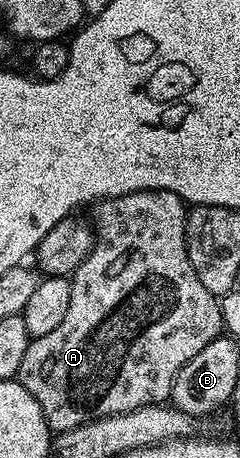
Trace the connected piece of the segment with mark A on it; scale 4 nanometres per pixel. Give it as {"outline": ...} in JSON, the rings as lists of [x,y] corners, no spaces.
{"outline":[[[144,190],[117,196],[115,200],[103,200],[94,210],[95,221],[93,220],[93,223],[96,225],[94,248],[69,277],[68,314],[64,314],[64,322],[60,322],[60,326],[56,326],[56,330],[31,339],[28,350],[24,354],[24,362],[20,362],[20,370],[16,377],[24,386],[24,390],[28,390],[28,394],[32,394],[32,398],[36,398],[36,402],[40,402],[40,410],[44,414],[47,424],[50,425],[51,433],[54,434],[71,432],[73,428],[80,427],[88,420],[128,414],[149,404],[166,404],[170,400],[170,391],[178,371],[189,360],[196,358],[196,354],[200,354],[200,350],[204,350],[204,346],[208,346],[208,342],[212,342],[224,332],[219,297],[211,294],[204,287],[204,282],[200,282],[200,278],[196,278],[196,270],[192,270],[192,266],[188,262],[188,250],[186,249],[188,205],[185,200],[168,190]]]}

